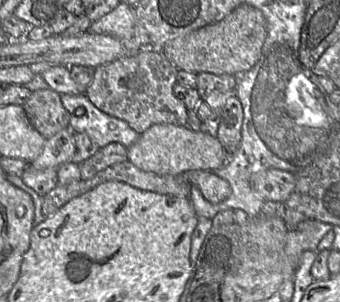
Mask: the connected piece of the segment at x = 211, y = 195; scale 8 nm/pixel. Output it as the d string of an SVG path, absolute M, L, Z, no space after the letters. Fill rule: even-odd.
M188 170L182 175L192 186L198 187L206 200L217 204L226 200L232 193L228 181L209 170Z

